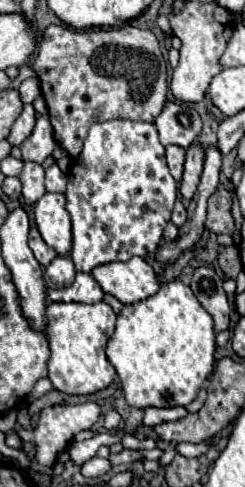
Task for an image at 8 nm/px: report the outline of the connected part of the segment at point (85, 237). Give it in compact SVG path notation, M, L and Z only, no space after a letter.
M129 119L95 123L81 155L71 161L65 197L73 223L71 259L77 271L89 273L103 263L155 253L177 199L177 181L169 173L155 125Z

